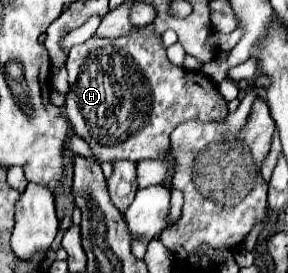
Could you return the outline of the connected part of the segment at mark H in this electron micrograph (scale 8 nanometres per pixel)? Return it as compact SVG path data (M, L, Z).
M153 25L133 27L129 37L103 39L91 37L83 45L75 45L67 57L69 71L69 91L65 95L63 113L71 125L71 129L89 143L93 155L101 163L115 163L119 159L127 159L139 163L143 159L155 159L165 153L169 147L171 131L185 121L221 121L225 119L227 103L219 95L215 83L205 77L201 71L187 71L183 67L173 65L161 43L161 35L155 33Z

